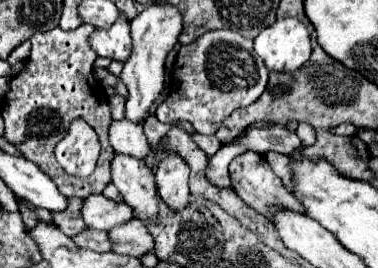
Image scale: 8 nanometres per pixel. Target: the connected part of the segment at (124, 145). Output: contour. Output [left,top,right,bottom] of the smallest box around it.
[110,88,168,160]

